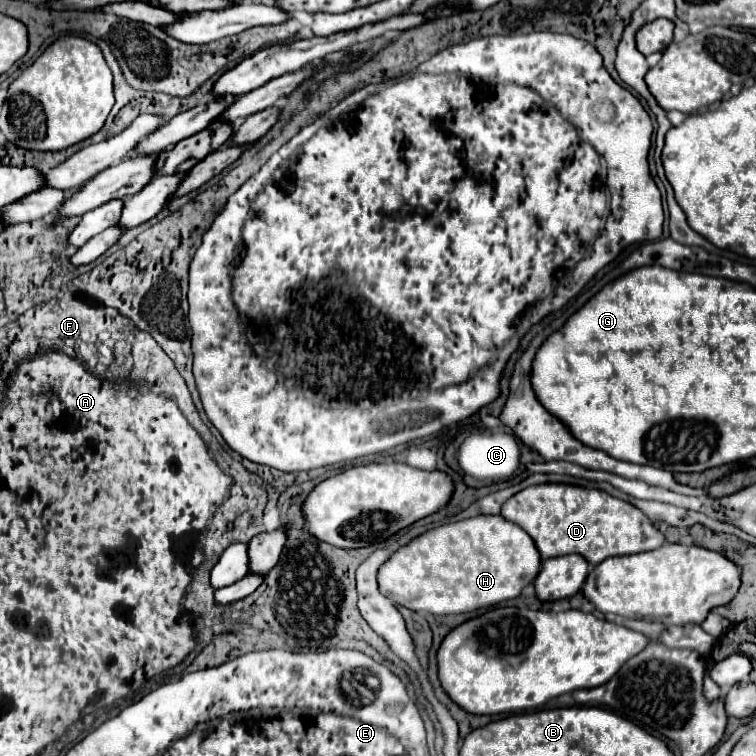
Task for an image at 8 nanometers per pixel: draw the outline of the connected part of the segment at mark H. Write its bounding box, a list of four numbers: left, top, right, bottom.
[379,515,541,615]

